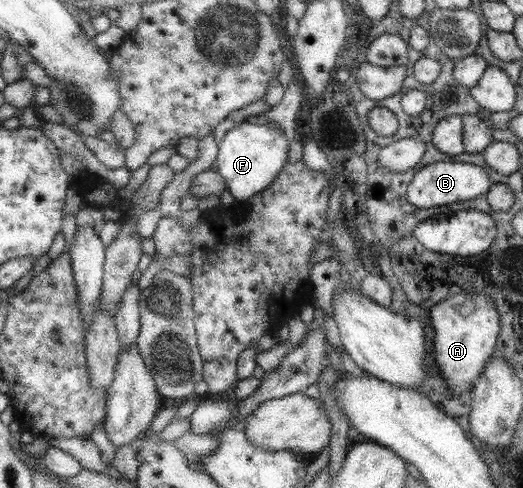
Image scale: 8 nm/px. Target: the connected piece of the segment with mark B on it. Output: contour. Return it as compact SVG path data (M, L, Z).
M449 160L433 162L419 170L407 186L407 202L415 208L433 208L443 204L455 204L455 207L465 200L473 200L485 195L493 182L479 166Z

